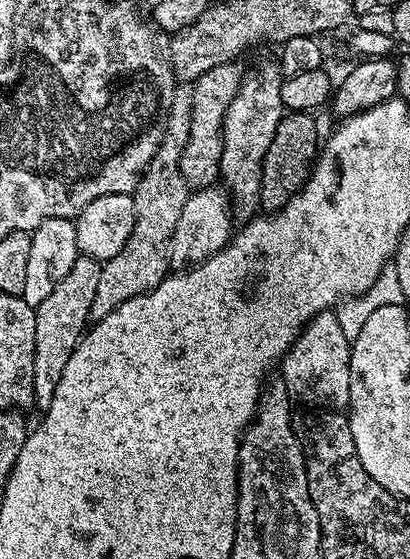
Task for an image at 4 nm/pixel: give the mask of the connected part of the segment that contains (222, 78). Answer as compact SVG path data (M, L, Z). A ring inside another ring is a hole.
M236 61L224 62L211 72L199 76L192 82L193 99L191 100L191 128L189 139L178 160L179 168L183 172L183 180L189 185L190 191L206 190L208 186L218 181L221 170L221 125L225 119L227 108L237 94L239 73Z

